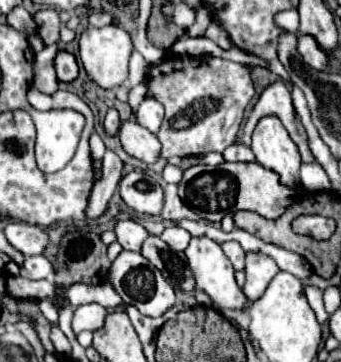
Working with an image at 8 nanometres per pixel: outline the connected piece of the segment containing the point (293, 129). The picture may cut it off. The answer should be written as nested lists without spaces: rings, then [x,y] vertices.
[[[276,80],[272,82],[270,86],[264,88],[264,92],[260,94],[258,102],[254,104],[248,120],[246,120],[246,126],[244,126],[244,136],[242,136],[242,142],[246,146],[250,146],[250,138],[252,138],[252,132],[258,124],[260,118],[264,116],[278,116],[284,124],[284,128],[288,130],[288,134],[292,136],[292,140],[300,146],[300,152],[302,152],[302,162],[306,164],[312,164],[316,162],[314,154],[310,152],[308,148],[308,136],[306,136],[306,130],[292,106],[292,96],[290,96],[290,90],[286,88],[286,84],[282,80]]]

